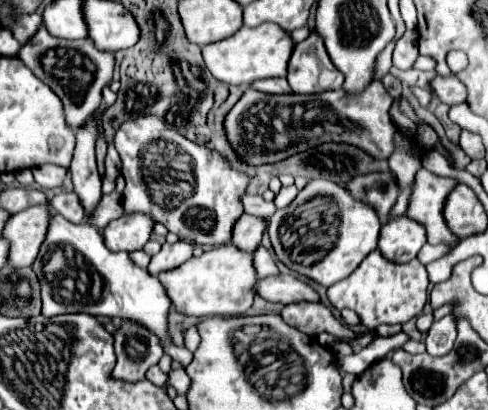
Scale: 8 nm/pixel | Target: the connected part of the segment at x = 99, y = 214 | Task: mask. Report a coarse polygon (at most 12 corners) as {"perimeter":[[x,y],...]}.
{"perimeter":[[120,194],[102,196],[86,224],[104,228],[124,216]]}

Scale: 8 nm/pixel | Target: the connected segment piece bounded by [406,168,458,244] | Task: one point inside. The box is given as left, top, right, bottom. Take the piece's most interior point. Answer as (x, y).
(429, 191)

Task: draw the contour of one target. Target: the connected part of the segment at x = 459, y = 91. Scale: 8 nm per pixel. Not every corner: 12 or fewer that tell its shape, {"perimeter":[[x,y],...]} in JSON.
{"perimeter":[[436,76],[432,90],[448,106],[466,102],[456,76]]}

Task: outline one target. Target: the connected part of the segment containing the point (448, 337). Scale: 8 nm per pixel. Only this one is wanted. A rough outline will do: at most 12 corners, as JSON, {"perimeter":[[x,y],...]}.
{"perimeter":[[448,314],[434,322],[426,336],[426,350],[444,356],[456,340],[456,322]]}

